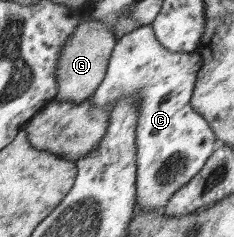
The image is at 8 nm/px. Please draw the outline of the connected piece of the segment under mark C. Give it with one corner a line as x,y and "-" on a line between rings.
142,25
123,35
116,41
105,78
91,95
93,105
113,105
129,95
139,99
139,122
135,130
137,143
136,168
136,199
137,206
147,209
148,212
165,214
167,204
179,188
187,185
207,164
207,159
214,151
216,136
206,120
191,106
193,88
197,74
201,70
201,56
197,50
193,52
169,52
161,46
151,25

